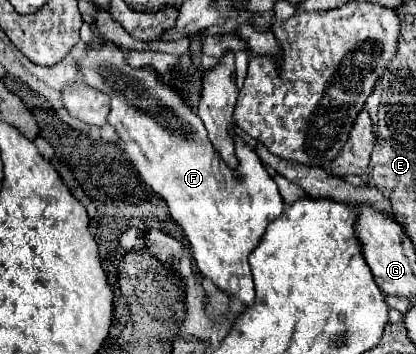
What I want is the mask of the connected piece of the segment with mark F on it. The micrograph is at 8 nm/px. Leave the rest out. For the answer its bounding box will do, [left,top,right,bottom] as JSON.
[77,39,283,305]

